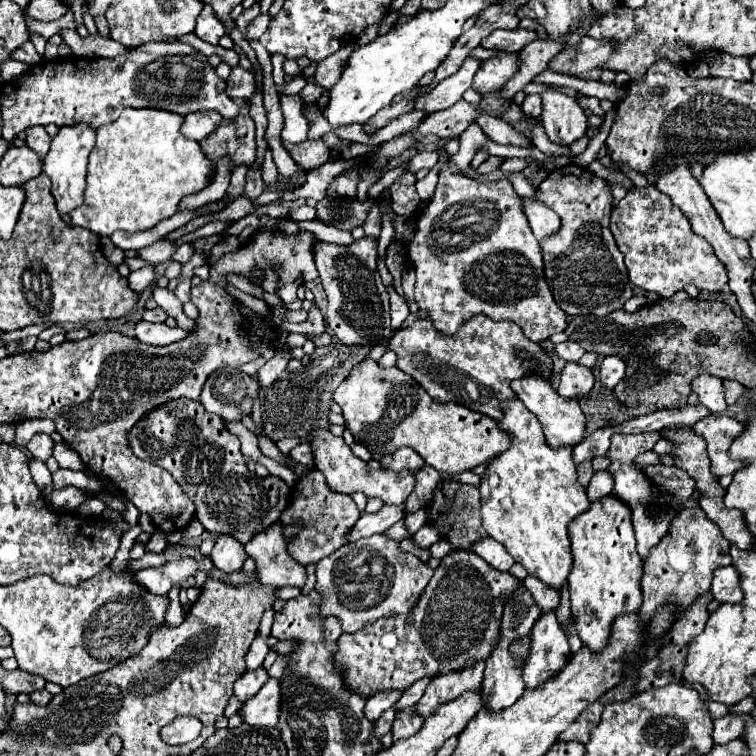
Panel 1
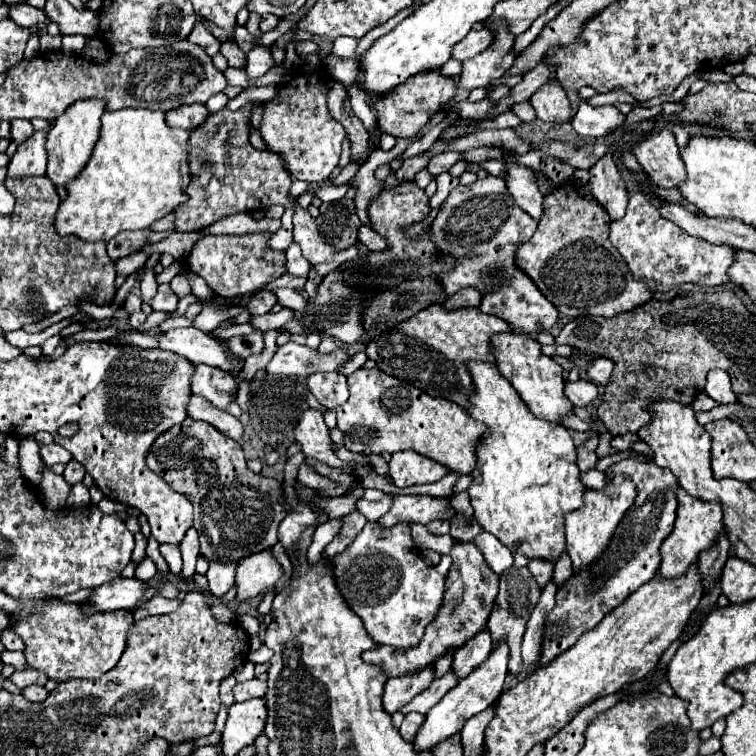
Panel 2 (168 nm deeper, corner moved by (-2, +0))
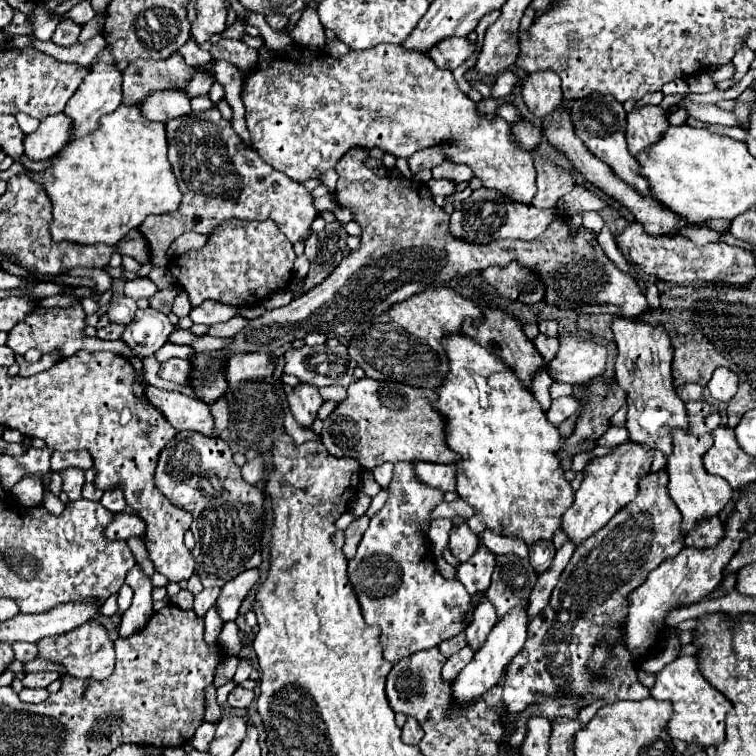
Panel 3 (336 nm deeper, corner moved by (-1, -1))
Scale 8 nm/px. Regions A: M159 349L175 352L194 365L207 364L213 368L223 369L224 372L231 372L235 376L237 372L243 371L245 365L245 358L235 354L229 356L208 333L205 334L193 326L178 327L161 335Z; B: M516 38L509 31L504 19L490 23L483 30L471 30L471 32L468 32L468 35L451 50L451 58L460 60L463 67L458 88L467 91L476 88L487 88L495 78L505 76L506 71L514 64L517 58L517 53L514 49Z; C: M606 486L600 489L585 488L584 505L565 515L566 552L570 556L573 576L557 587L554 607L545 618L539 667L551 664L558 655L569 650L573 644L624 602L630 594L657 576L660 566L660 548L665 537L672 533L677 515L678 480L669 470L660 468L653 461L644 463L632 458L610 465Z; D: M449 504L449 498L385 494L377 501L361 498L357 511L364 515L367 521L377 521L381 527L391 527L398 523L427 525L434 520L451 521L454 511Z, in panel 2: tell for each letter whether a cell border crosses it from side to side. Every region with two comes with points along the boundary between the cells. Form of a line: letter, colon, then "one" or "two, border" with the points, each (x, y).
A: one
B: two, border (487, 27), (491, 33), (491, 42), (482, 51), (462, 63)
C: two, border (606, 472), (627, 475), (635, 486), (636, 494), (603, 552), (593, 562), (574, 572)
D: two, border (391, 495), (392, 500), (388, 510), (377, 521)

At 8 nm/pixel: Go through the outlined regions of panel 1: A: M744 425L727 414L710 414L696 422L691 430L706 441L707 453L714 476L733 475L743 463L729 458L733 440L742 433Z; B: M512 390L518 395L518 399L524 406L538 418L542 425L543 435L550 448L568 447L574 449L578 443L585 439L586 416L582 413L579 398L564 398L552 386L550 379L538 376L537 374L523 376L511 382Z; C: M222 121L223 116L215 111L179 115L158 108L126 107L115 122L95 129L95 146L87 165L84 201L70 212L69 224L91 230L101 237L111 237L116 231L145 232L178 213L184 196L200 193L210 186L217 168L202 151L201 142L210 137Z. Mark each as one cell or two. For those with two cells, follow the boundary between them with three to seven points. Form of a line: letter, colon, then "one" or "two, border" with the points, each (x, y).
A: one
B: one
C: two, border (184, 115), (180, 126), (181, 133), (185, 137), (197, 140), (200, 143)

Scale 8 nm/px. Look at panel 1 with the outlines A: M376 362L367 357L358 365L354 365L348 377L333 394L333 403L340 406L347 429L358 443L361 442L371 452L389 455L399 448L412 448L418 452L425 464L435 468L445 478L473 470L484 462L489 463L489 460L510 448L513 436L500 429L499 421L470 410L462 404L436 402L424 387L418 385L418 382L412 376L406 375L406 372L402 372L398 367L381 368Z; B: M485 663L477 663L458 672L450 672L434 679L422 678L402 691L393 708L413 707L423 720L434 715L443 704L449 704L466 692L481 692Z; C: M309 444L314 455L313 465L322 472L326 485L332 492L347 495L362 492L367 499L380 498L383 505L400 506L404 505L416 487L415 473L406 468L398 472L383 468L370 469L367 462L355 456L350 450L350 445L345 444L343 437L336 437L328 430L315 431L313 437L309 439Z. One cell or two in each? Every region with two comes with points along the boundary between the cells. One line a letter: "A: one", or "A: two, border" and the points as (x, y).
A: one
B: two, border (431, 679), (427, 683), (422, 695), (412, 706)
C: one

